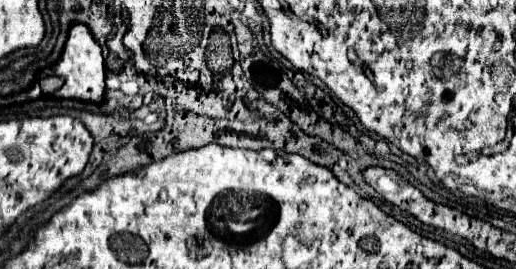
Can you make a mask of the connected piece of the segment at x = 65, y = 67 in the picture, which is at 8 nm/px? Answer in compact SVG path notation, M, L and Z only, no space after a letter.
M72 23L68 29L68 39L62 49L60 59L42 69L46 75L60 75L64 77L64 85L58 91L58 97L62 99L82 99L82 101L94 101L102 103L104 99L104 89L106 89L106 75L104 75L104 59L102 59L102 49L98 41L92 37L92 31L84 23Z

